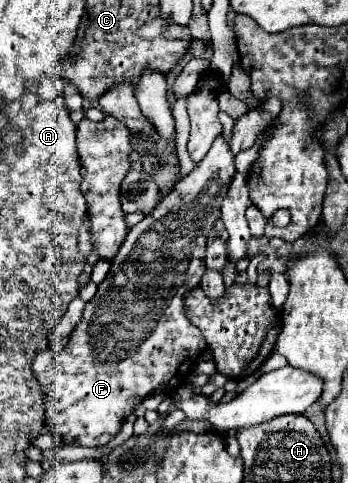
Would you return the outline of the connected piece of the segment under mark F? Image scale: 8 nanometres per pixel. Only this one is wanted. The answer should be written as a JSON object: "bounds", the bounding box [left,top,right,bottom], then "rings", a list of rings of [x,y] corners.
{"bounds":[43,135,237,447],"rings":[[[221,135],[213,147],[209,149],[207,157],[187,175],[183,177],[183,181],[179,181],[179,185],[167,193],[163,197],[163,201],[149,213],[145,215],[145,219],[141,223],[137,223],[135,227],[129,229],[129,235],[127,239],[123,241],[119,253],[115,255],[115,259],[111,261],[111,269],[107,273],[107,277],[103,279],[103,283],[97,287],[97,293],[95,297],[85,305],[85,311],[83,311],[83,319],[79,321],[79,325],[75,327],[75,331],[71,333],[71,339],[69,343],[63,347],[63,351],[59,351],[53,359],[53,363],[47,367],[47,377],[49,377],[49,383],[43,387],[43,393],[45,393],[45,417],[47,417],[47,425],[51,429],[53,435],[61,437],[67,445],[83,445],[83,447],[103,447],[107,445],[113,437],[117,437],[117,433],[121,431],[121,425],[125,421],[127,415],[133,413],[135,405],[139,405],[153,389],[175,389],[179,383],[181,383],[181,373],[185,377],[185,373],[191,373],[197,359],[201,357],[201,353],[205,351],[207,343],[205,343],[205,337],[203,333],[191,325],[191,321],[187,319],[187,313],[185,313],[185,299],[187,299],[187,293],[191,293],[191,289],[199,287],[201,285],[201,279],[205,275],[205,249],[207,249],[207,241],[209,241],[209,235],[211,235],[211,229],[215,225],[215,221],[219,219],[219,209],[221,209],[221,203],[223,203],[223,197],[227,195],[227,189],[235,177],[237,169],[235,169],[235,155],[229,147],[229,143],[225,141],[225,137]]]}

